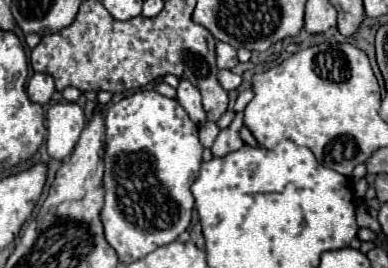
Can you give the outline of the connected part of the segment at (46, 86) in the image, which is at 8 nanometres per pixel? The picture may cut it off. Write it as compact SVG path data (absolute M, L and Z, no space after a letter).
M34 73L28 81L28 99L38 105L46 105L54 95L54 79L42 73Z

